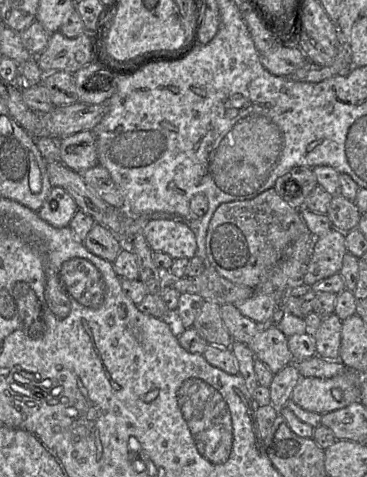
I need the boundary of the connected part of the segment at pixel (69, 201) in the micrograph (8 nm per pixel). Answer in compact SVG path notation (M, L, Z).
M53 186L36 213L50 225L62 228L69 225L77 210L78 206L73 197L62 187Z

